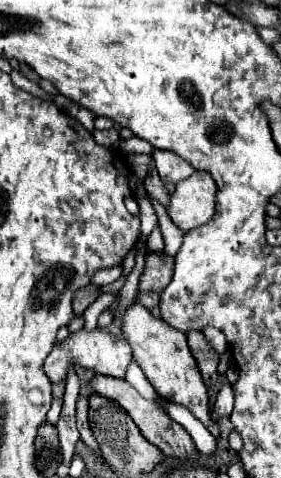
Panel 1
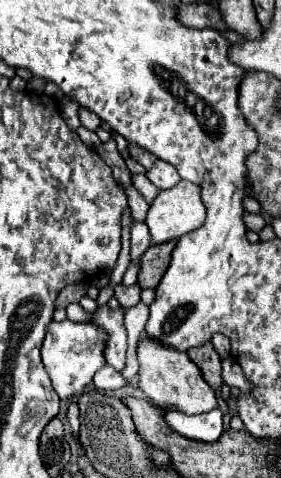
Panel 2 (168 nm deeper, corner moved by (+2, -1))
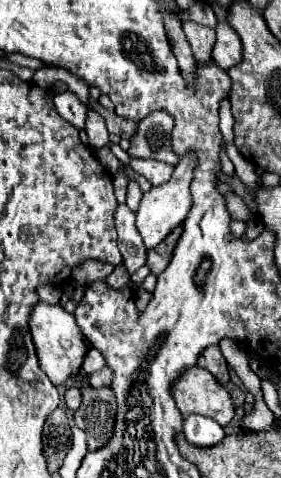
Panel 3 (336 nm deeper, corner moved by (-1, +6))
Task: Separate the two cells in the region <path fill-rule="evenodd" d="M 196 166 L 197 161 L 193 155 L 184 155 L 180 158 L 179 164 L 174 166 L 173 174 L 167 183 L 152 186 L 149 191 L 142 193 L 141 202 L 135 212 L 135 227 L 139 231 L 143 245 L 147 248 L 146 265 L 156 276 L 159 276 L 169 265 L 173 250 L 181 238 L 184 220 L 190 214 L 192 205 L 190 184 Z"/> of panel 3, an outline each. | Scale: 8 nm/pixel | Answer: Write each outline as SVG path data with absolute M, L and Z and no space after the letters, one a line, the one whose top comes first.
M184 155L183 158L180 158L179 164L174 166L173 174L167 183L152 186L149 191L142 193L141 202L137 212L135 212L135 227L137 227L143 245L147 250L159 245L178 225L183 225L185 218L190 214L192 205L190 184L196 166L197 161L193 155Z
M178 225L159 245L147 250L146 265L154 275L159 276L169 265L173 250L181 238L183 228L183 225Z

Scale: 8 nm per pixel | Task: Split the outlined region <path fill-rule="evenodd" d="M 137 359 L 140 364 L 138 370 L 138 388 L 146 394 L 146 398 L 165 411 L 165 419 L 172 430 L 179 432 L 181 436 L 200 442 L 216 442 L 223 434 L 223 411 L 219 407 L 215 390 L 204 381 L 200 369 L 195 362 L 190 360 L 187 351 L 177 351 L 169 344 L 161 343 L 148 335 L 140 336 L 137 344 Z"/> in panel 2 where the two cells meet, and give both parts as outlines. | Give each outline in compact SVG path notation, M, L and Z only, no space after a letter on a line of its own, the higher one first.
M148 335L140 336L137 348L137 359L140 364L140 370L138 370L137 373L137 387L140 388L140 390L146 394L146 398L157 407L164 409L164 411L177 410L187 415L210 412L210 410L219 407L220 402L217 400L217 396L214 392L215 390L204 381L200 369L198 369L195 362L190 360L187 351L177 351L175 347L169 346L169 344L166 343L161 343Z
M220 407L197 415L187 415L177 410L165 411L165 419L172 430L181 436L200 442L216 442L223 434Z

